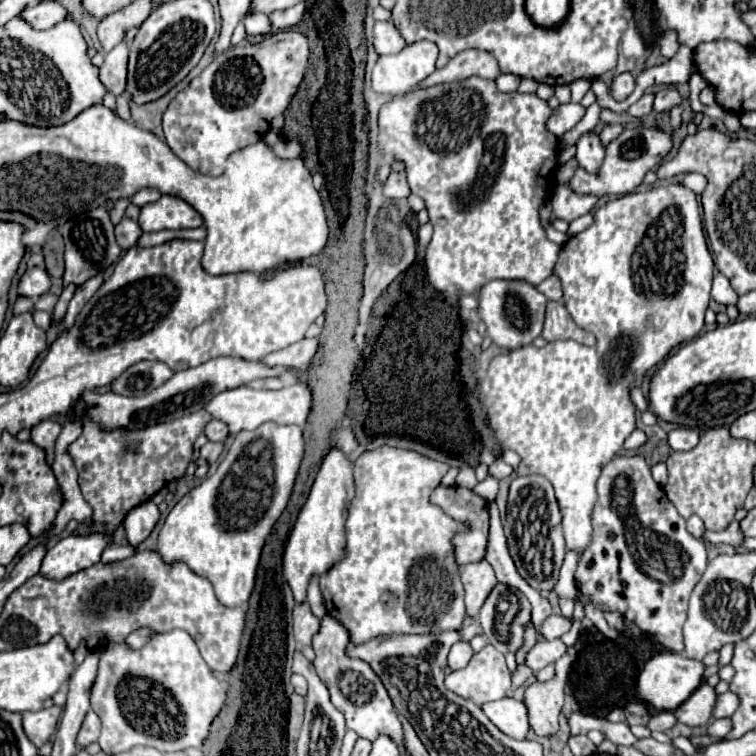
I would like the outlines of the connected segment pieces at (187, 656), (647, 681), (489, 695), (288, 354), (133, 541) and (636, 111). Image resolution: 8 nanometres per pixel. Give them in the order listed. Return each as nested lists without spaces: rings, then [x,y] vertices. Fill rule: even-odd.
[[[186,631],[158,633],[136,651],[126,641],[100,647],[100,667],[90,703],[102,721],[98,743],[108,755],[128,751],[136,745],[148,745],[158,751],[202,747],[224,701],[224,685],[204,663]]]
[[[656,653],[652,655],[652,659],[644,665],[640,679],[638,679],[638,689],[636,689],[636,697],[656,709],[670,709],[674,711],[680,703],[684,703],[684,699],[688,699],[688,695],[692,695],[692,691],[704,681],[704,663],[682,657],[678,653]]]
[[[492,645],[474,653],[464,669],[450,671],[444,683],[450,691],[464,699],[472,699],[476,705],[502,699],[510,693],[510,673],[504,655]]]
[[[302,339],[298,343],[292,343],[290,347],[284,347],[280,351],[274,351],[272,355],[266,355],[262,361],[268,365],[288,365],[294,369],[300,369],[308,361],[314,359],[318,351],[318,339]]]
[[[146,501],[146,503],[140,503],[138,507],[134,507],[124,519],[124,527],[126,527],[130,545],[134,545],[134,547],[140,545],[152,533],[158,519],[160,519],[158,505],[154,505],[152,501]]]
[[[646,93],[642,95],[634,105],[630,105],[628,109],[628,115],[640,119],[640,117],[646,117],[650,111],[652,111],[652,101],[654,101],[654,95],[652,93]]]

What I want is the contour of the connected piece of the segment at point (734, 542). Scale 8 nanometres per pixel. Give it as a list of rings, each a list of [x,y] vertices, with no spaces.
[[[732,521],[724,531],[706,531],[704,537],[710,541],[710,543],[726,543],[726,545],[732,545],[732,547],[740,547],[744,543],[744,533],[740,529],[740,523],[738,521]]]

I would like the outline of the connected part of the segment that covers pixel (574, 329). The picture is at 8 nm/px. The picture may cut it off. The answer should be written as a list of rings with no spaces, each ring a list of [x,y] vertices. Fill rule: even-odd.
[[[548,301],[546,305],[546,321],[542,337],[546,341],[560,341],[560,339],[572,339],[582,345],[594,345],[596,339],[590,331],[578,327],[570,313],[566,311],[564,303],[560,301]]]

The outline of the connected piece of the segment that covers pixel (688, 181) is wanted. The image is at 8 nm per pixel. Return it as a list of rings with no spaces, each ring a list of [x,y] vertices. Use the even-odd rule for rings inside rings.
[[[688,173],[688,175],[684,175],[682,185],[684,185],[686,189],[694,191],[696,195],[700,195],[700,193],[704,191],[704,187],[706,187],[706,179],[704,179],[704,175],[698,175],[698,173]]]

